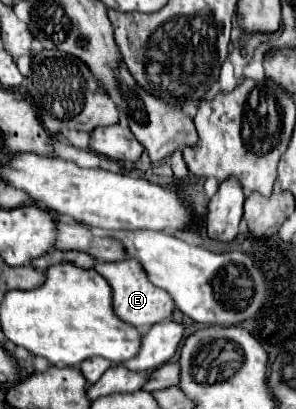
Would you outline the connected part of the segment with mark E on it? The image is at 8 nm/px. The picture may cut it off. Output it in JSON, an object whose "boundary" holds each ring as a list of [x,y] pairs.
{"boundary":[[[123,259],[123,261],[117,261],[117,263],[97,261],[93,265],[93,269],[99,275],[103,275],[105,281],[111,285],[111,289],[113,289],[113,311],[125,323],[129,323],[137,329],[149,329],[151,325],[165,321],[173,313],[173,299],[169,297],[169,293],[157,289],[145,277],[145,271],[141,269],[141,265],[135,259]]]}

